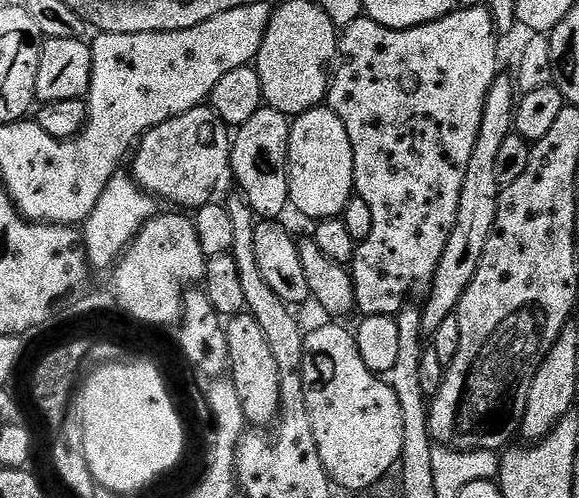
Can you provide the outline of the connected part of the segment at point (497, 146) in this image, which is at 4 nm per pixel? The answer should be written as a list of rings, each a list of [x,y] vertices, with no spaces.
[[[506,73],[496,75],[485,97],[485,109],[481,113],[481,129],[477,133],[477,145],[473,145],[473,157],[469,157],[469,169],[465,169],[465,182],[461,185],[461,201],[457,205],[457,221],[453,225],[453,233],[449,233],[449,245],[445,245],[445,253],[441,253],[437,273],[431,278],[429,290],[425,295],[427,304],[422,304],[421,307],[424,332],[435,332],[441,321],[452,318],[458,312],[461,297],[465,289],[469,289],[477,273],[479,262],[485,253],[485,245],[489,241],[489,233],[493,233],[493,225],[497,221],[501,190],[496,172],[497,152],[501,150],[505,137],[513,134],[516,106],[516,80],[512,76],[510,79]]]

